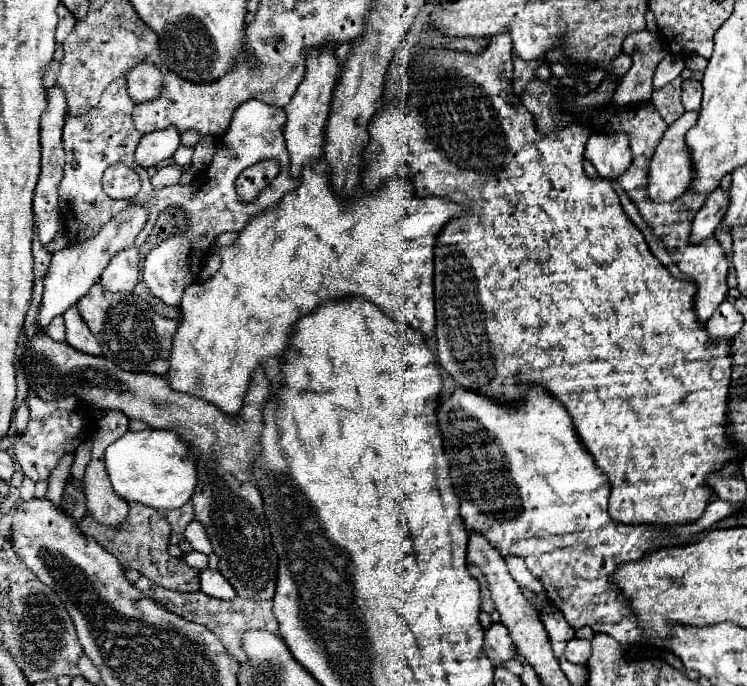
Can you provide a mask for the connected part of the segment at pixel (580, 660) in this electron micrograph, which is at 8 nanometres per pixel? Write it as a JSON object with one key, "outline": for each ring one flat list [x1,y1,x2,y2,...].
{"outline":[[572,638,566,644,566,660,572,664,586,664,590,658,590,640]]}

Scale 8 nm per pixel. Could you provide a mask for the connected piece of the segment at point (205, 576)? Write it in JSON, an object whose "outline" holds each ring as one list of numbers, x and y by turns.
{"outline":[[206,568,200,574,200,590,220,600,230,600,236,596,236,590,230,586,230,582,218,570,210,570,210,568]]}

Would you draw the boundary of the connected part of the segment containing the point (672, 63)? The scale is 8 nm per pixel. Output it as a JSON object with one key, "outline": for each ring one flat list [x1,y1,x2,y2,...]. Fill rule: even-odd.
{"outline":[[676,56,676,58,664,58,654,72,654,88,664,88,672,78,680,76,680,72,684,70,684,58]]}

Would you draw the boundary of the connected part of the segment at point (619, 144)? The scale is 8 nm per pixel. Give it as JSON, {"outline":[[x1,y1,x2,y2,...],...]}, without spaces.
{"outline":[[592,132,584,158,594,164,598,174,606,180,614,180,632,163,632,152,629,146,628,134,618,132,618,134,602,134,602,132]]}

